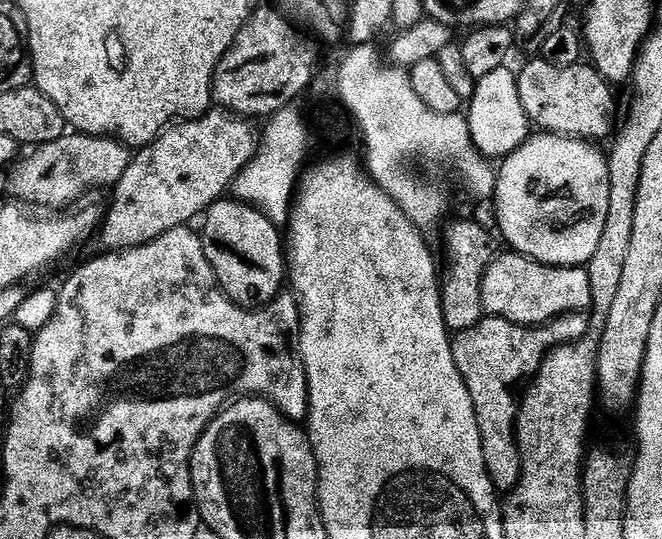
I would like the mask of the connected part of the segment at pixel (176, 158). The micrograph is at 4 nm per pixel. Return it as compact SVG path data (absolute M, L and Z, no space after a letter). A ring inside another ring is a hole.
M209 110L202 116L185 119L183 122L177 123L175 126L169 126L152 141L150 147L145 146L133 155L130 166L126 170L126 174L122 174L122 178L114 185L114 193L116 192L116 201L109 208L106 208L106 215L102 220L102 232L104 228L104 248L108 250L123 250L126 248L136 248L139 244L148 244L151 240L157 240L162 234L166 234L170 230L181 226L191 225L192 219L196 215L207 213L209 206L216 203L231 189L232 181L236 179L237 174L244 169L256 155L258 147L258 132L251 128L247 119L241 118L227 110Z

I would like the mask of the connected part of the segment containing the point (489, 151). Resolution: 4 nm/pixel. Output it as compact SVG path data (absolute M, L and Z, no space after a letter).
M505 66L498 70L490 70L490 74L477 80L476 92L466 104L466 119L472 141L485 158L509 156L525 144L530 135L530 121L522 106L522 98L518 94L517 77L510 68Z

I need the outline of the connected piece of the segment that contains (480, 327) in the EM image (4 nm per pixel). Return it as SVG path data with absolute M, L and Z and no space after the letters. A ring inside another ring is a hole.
M485 315L483 320L470 326L470 330L455 333L452 342L454 362L474 402L486 470L500 494L511 492L520 480L520 458L514 435L518 415L518 396L515 392L519 393L535 377L540 363L544 361L546 347L540 332L543 331L532 326L512 324L497 316Z

